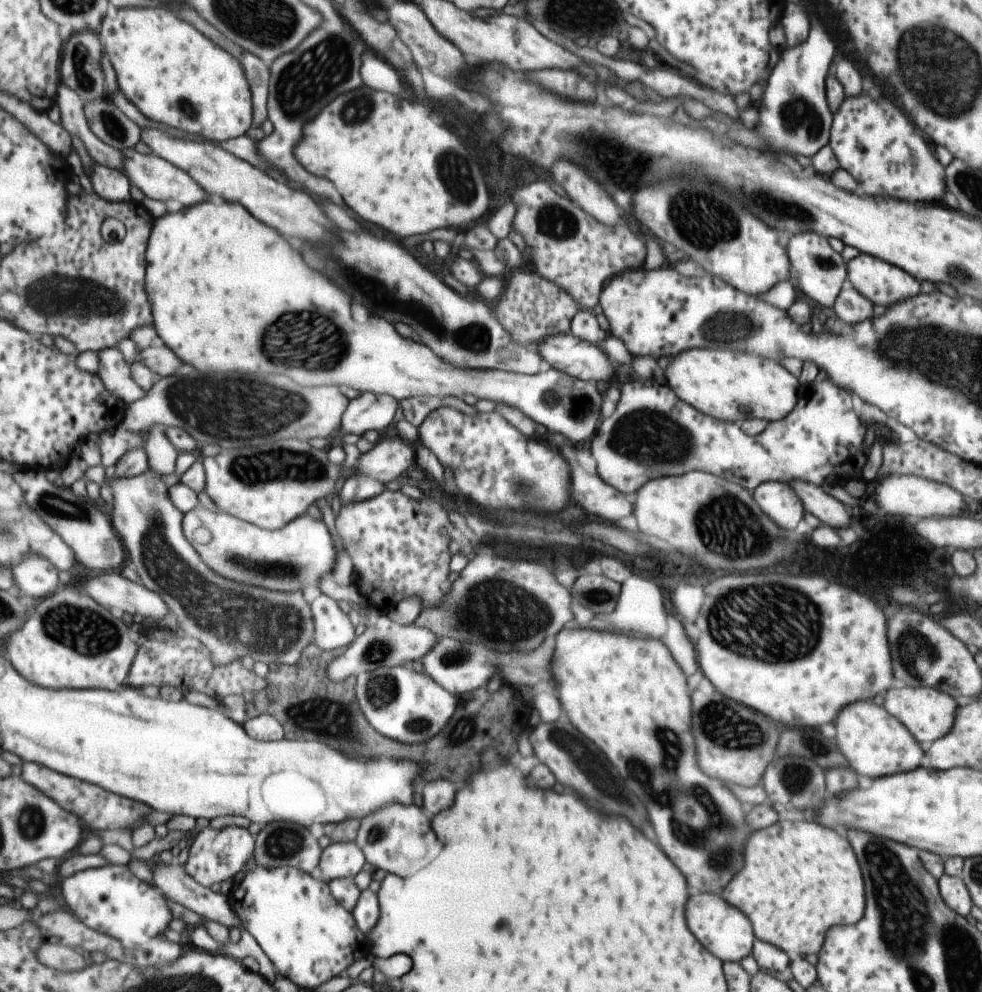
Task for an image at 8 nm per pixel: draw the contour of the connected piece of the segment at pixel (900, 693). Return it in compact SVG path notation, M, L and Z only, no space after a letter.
M926 685L916 687L895 688L885 691L881 706L892 714L921 744L927 746L945 736L956 724L957 710L955 699L940 689Z

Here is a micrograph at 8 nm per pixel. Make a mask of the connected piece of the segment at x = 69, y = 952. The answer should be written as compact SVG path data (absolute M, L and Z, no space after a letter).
M53 943L43 944L41 952L37 952L37 956L43 960L43 964L61 971L79 972L89 966L80 950L76 951L73 948Z

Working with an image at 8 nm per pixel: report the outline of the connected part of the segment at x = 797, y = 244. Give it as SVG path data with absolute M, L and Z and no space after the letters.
M813 232L796 234L787 240L787 244L788 258L797 272L797 288L800 289L800 295L821 306L831 306L835 303L837 295L841 291L841 284L845 280L845 264L841 260L841 256L829 248L829 244L823 236L817 236Z

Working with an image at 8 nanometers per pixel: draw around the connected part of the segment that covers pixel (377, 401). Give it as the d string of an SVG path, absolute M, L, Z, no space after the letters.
M352 394L338 435L344 438L347 434L357 434L361 437L367 430L383 430L393 422L397 406L398 401L386 394Z

